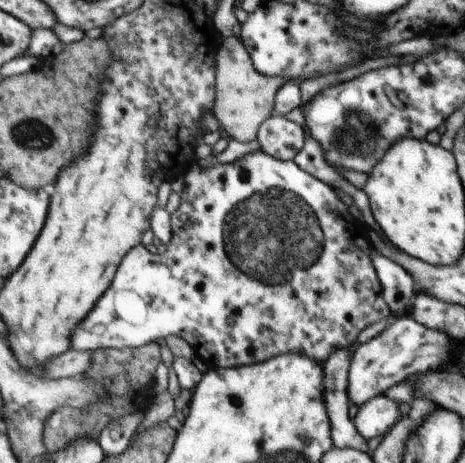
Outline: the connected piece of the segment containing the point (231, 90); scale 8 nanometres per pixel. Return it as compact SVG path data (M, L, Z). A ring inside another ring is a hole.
M221 37L215 59L215 98L212 111L224 136L242 143L257 140L260 124L274 113L277 91L290 79L261 74L252 63L245 45L237 37Z

